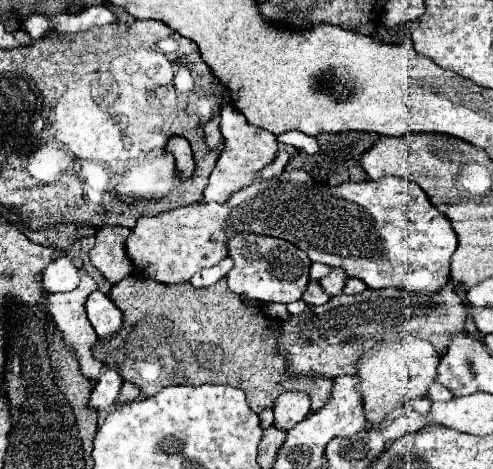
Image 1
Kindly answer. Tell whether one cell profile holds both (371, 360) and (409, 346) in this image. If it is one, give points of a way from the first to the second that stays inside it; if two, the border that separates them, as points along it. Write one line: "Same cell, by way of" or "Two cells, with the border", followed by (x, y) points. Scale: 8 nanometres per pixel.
Same cell, by way of (391, 357)

